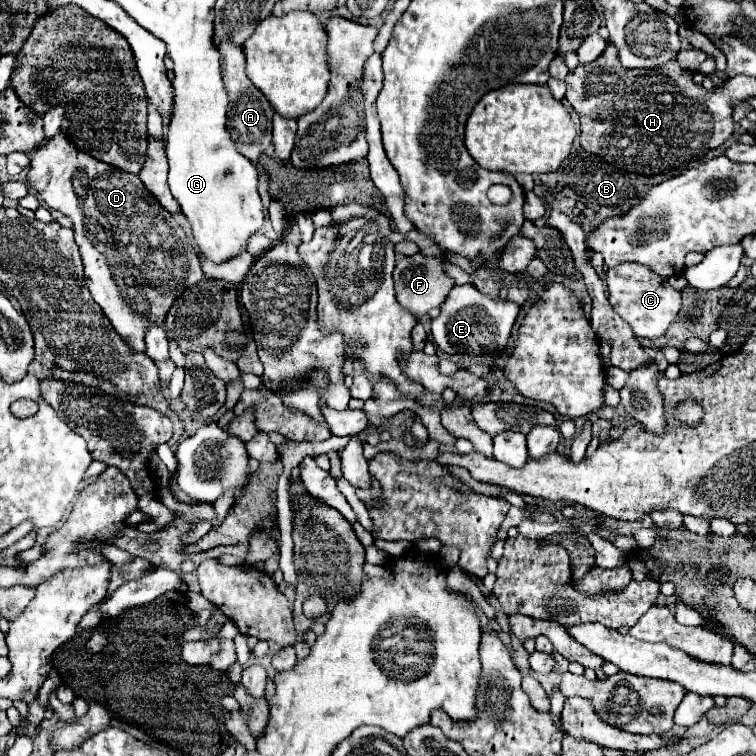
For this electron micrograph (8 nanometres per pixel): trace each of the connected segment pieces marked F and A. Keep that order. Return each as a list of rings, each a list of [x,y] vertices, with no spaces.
[[[412,255],[402,257],[394,267],[394,281],[396,281],[396,297],[402,307],[410,309],[414,315],[426,315],[430,309],[440,307],[444,303],[448,291],[456,285],[454,279],[446,273],[442,257],[428,257],[428,255]]]
[[[224,39],[218,45],[220,59],[222,59],[222,75],[224,75],[224,85],[230,97],[230,107],[228,107],[228,131],[234,135],[236,149],[250,161],[258,161],[260,155],[266,151],[266,147],[272,143],[272,105],[264,97],[260,89],[250,83],[246,71],[244,71],[244,53],[242,45],[234,43],[230,39]]]

